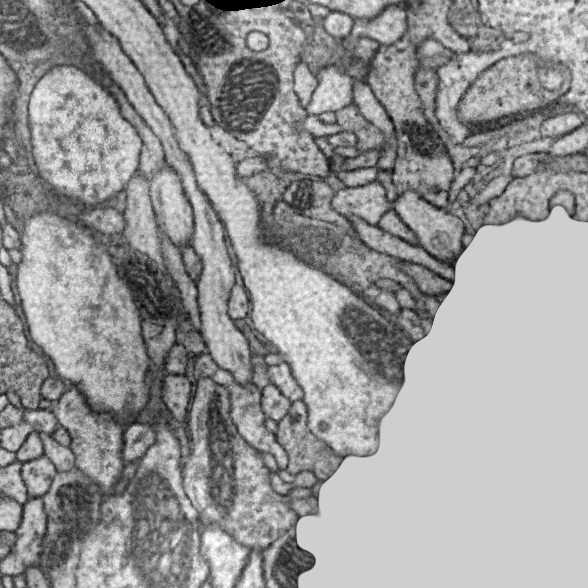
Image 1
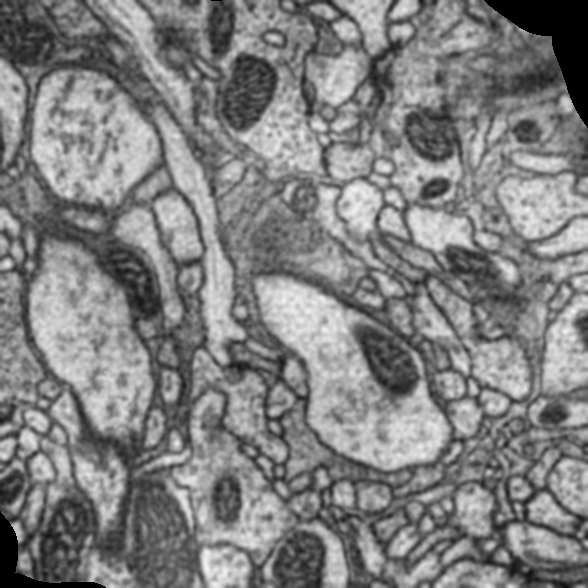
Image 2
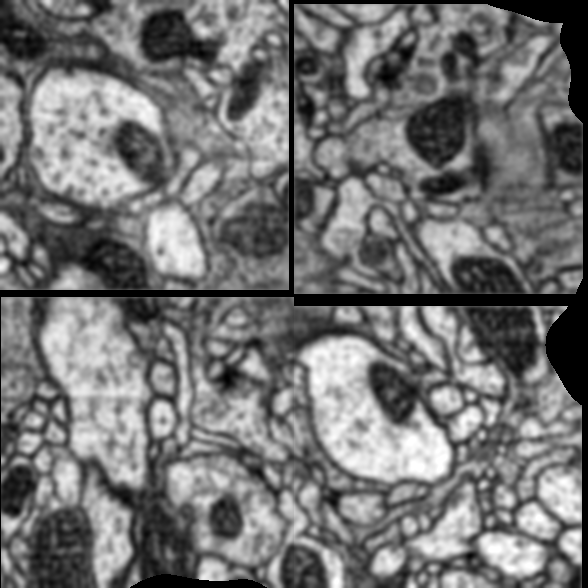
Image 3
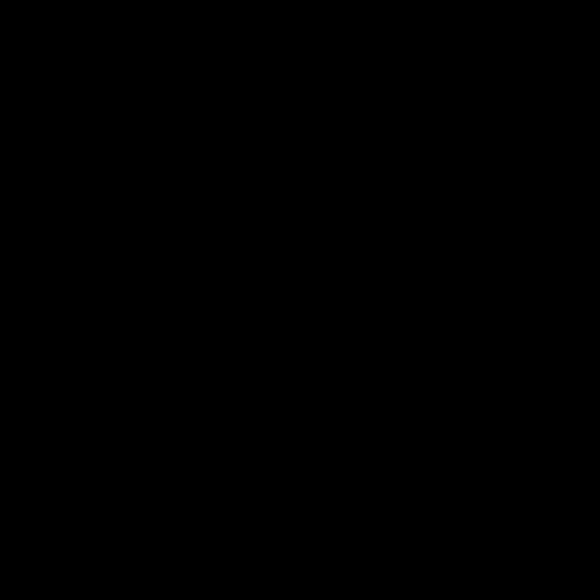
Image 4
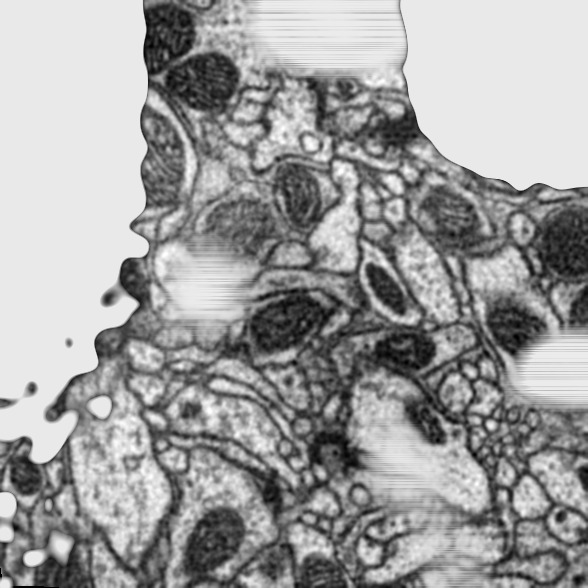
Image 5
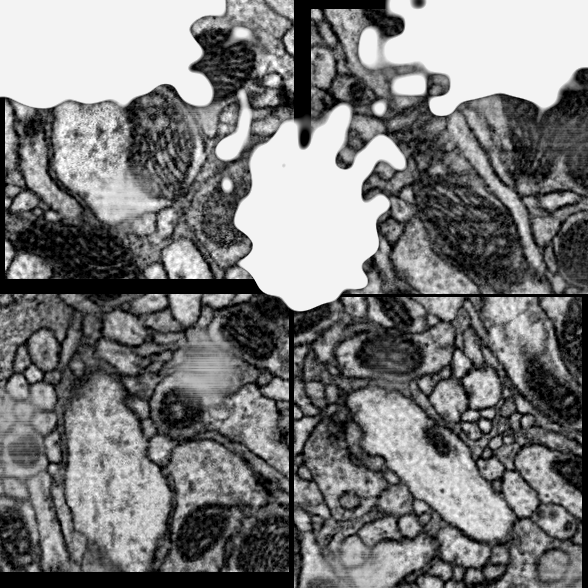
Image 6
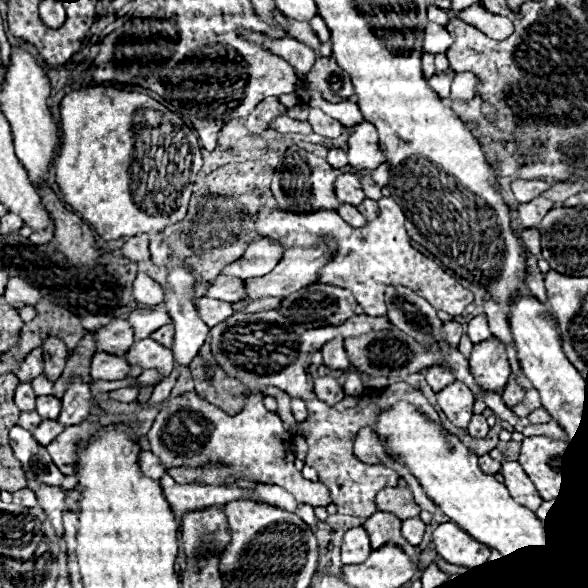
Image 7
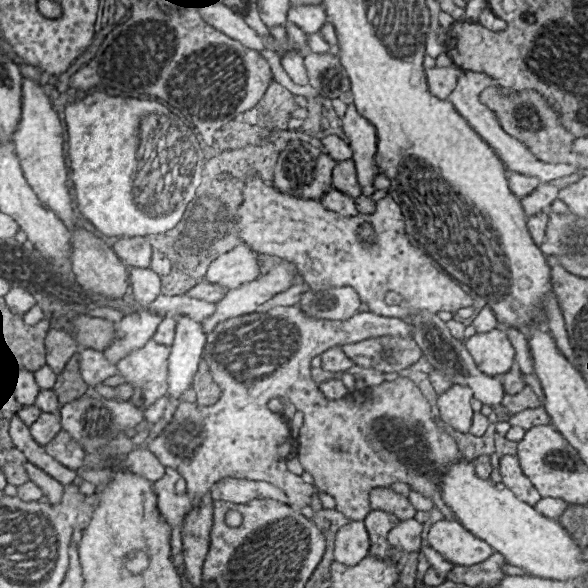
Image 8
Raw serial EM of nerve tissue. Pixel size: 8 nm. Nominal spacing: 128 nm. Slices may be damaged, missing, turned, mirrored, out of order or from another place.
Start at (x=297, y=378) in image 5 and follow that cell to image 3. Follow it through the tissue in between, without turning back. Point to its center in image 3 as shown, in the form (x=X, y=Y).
(x=287, y=399)

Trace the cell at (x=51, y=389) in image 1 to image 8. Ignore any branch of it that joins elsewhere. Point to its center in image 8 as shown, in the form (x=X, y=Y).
(x=60, y=347)

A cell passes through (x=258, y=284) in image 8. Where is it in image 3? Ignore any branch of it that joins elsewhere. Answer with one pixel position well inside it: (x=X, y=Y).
(x=344, y=231)

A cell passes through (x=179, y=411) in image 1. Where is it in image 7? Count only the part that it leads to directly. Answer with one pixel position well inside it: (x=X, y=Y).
(x=117, y=338)

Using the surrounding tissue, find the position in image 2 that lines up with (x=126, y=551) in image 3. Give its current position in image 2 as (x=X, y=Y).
(x=125, y=548)

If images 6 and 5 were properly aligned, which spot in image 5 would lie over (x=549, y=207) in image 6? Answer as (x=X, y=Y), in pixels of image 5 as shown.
(x=532, y=198)

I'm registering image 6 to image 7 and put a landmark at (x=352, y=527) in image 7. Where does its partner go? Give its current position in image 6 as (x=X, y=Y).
(x=346, y=529)

